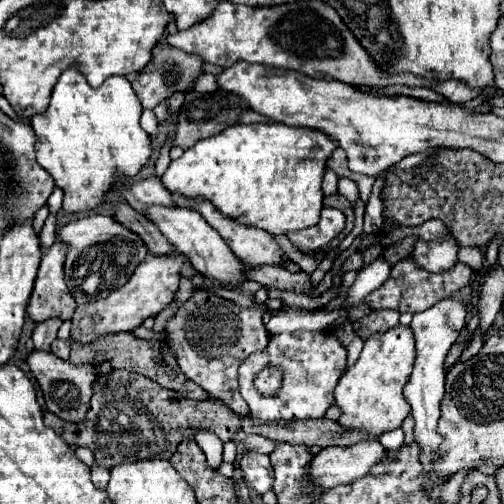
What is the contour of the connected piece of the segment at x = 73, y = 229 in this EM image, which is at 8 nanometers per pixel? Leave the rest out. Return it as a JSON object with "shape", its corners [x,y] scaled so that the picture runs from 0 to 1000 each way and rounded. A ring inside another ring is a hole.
{"shape":[[[202,425],[171,429],[131,444],[111,464],[111,476],[131,488],[127,556],[155,603],[171,603],[187,591],[206,591],[222,575],[246,567],[266,544],[270,528],[294,508],[294,496],[274,464],[246,452],[226,433]]]}

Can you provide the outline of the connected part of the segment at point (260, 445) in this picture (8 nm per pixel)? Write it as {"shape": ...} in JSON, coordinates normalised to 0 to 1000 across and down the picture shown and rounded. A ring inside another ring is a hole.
{"shape":[[[500,861],[500,865],[492,865],[492,869],[484,873],[484,889],[488,889],[488,893],[516,897],[516,901],[536,901],[536,897],[544,897],[548,877],[532,873],[532,869],[524,869],[524,865],[508,865],[508,861]]]}

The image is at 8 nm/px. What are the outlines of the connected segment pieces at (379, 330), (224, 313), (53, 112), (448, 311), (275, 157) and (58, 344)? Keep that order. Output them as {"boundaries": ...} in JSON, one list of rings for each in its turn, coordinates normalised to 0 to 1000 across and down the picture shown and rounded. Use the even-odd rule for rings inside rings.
{"boundaries":[[[[738,615],[730,627],[706,635],[698,647],[702,647],[702,659],[718,675],[726,675],[738,663],[762,663],[774,651],[782,651],[790,643],[790,631],[794,631],[794,619],[786,615]]],[[[385,579],[385,587],[357,607],[353,623],[329,643],[333,687],[353,710],[357,734],[421,790],[452,802],[468,821],[488,825],[492,802],[472,778],[472,726],[508,694],[524,694],[536,663],[520,643],[524,611],[476,611],[456,595],[433,591],[421,579]]],[[[135,135],[107,171],[99,210],[87,226],[67,230],[75,325],[107,349],[107,365],[123,373],[123,413],[135,425],[194,413],[206,401],[214,365],[230,365],[230,341],[274,349],[302,306],[298,270],[278,254],[282,206],[262,167],[246,151],[218,151],[198,175],[179,175],[171,155]]],[[[889,591],[889,595],[873,595],[865,607],[841,615],[841,619],[825,619],[817,631],[817,643],[813,643],[821,671],[825,671],[825,718],[821,718],[813,758],[802,770],[802,786],[817,806],[817,825],[825,833],[821,869],[837,889],[837,921],[845,933],[857,921],[861,893],[877,881],[877,865],[865,853],[869,829],[873,829],[873,798],[881,786],[881,754],[885,754],[877,726],[881,726],[885,698],[913,667],[921,631],[925,631],[921,599],[913,599],[905,591]]],[[[468,246],[433,270],[397,278],[373,294],[353,317],[341,317],[321,349],[325,373],[369,393],[413,393],[429,417],[476,444],[528,456],[532,464],[571,464],[567,456],[599,456],[627,448],[639,417],[639,349],[647,317],[663,302],[667,282],[647,266],[615,254],[575,254],[567,246]]],[[[107,675],[103,679],[103,702],[111,702],[123,714],[135,714],[139,706],[139,675]]]]}

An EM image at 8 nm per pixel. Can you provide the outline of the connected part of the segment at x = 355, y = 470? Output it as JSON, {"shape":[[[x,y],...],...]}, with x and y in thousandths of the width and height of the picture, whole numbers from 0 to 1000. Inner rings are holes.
{"shape":[[[718,873],[702,885],[659,885],[659,889],[639,889],[635,901],[627,901],[619,909],[619,921],[615,921],[615,952],[639,968],[639,972],[651,972],[651,968],[663,968],[671,960],[694,960],[718,944],[726,944],[734,937],[734,929],[762,905],[766,889],[750,877],[750,873]]]}

